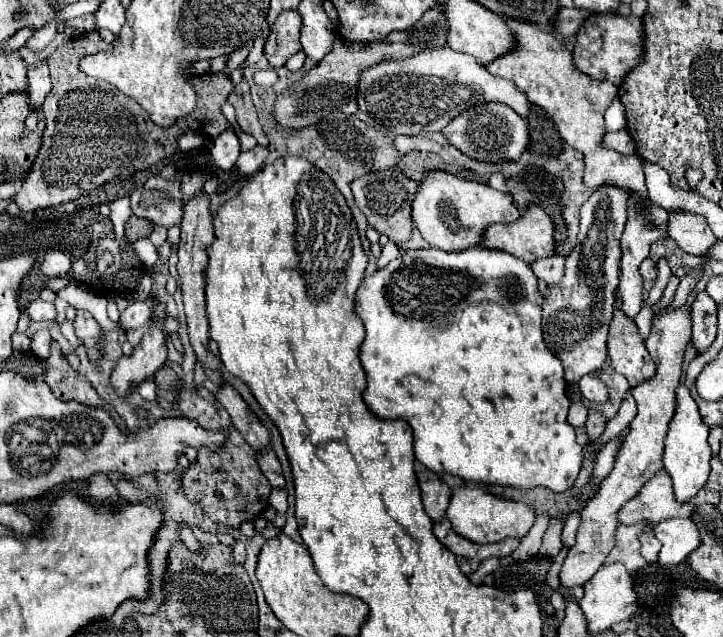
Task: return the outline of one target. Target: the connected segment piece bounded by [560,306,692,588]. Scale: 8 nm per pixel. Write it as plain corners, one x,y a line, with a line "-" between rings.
680,306
680,308
670,308
660,316
654,316
652,320
652,330
646,340
646,348
650,356
654,358
658,370
656,378
652,382
642,382
640,386
632,388
632,396
636,400
638,412
636,418
630,424
630,436
624,438
624,444
616,456
612,472
606,476
602,482
596,498
592,498
586,508
582,510
582,522
576,532
576,544
568,550
568,556
562,564
560,570
560,586
564,588
574,588
574,586
584,586
592,574
604,564
606,556
616,544
616,528
618,528
618,512
620,508
636,498
642,490
642,486
652,478
656,472
660,472
662,466
662,452
664,452
664,438
668,432
668,422
674,416
676,408
676,398
674,390
680,384
680,374
682,374
682,356
686,350
686,344
690,342
692,336
692,316
690,308

